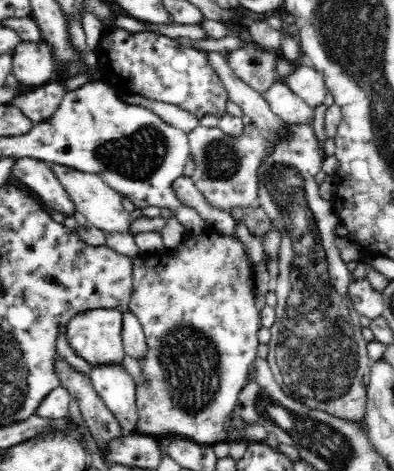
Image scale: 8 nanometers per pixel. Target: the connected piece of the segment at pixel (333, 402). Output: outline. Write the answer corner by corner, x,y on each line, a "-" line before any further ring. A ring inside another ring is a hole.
291,125
292,135
284,141
284,143
277,143
276,151
274,155
270,155
269,159
261,166
259,171
259,182
258,182
258,205
264,209
268,217
274,222
274,229
282,231
282,237
277,260
279,261
279,272
277,275
277,286
275,288
275,294
277,297
277,304
275,305
275,320
272,327
269,327
271,336
269,337
268,353
265,359
269,363
273,378
275,379
278,387
285,393
286,397
292,398
298,403
306,404
310,409
316,409
318,411
326,412
328,415
347,421
348,423
355,423
358,429
362,433
368,434
368,420
366,420
366,399
367,399
367,386
364,385
362,379
364,375
369,373
369,365
371,364
370,356
367,352
368,342
362,334
362,324
360,323
360,313
353,307
352,300
350,300
350,283
352,280
351,271
348,270
346,263
340,256
340,251
336,246
336,226
340,225
339,217
334,211
332,201
325,200
320,195
320,188
318,183
314,181
315,175
321,171
323,161
321,160
320,153
318,152
318,144
314,137
314,130
312,125

